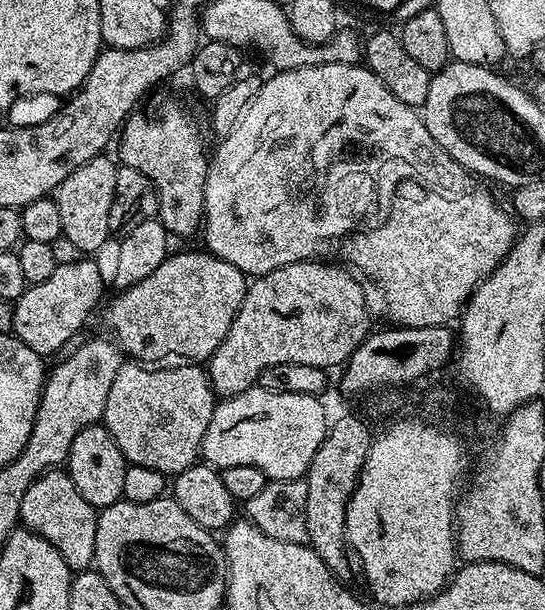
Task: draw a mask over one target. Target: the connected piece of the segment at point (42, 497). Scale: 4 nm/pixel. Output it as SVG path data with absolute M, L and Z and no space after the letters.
M54 469L46 471L23 493L20 522L47 540L61 554L70 572L76 573L93 567L98 514L98 508L79 497L71 477L64 470Z

